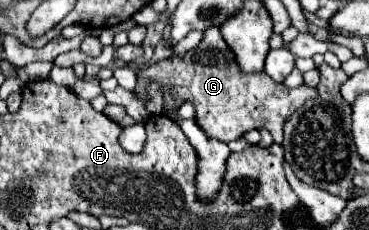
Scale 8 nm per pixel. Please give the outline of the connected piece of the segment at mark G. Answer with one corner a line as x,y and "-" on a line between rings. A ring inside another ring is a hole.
211,27
211,31
205,31
201,43
195,49
191,49
187,55
179,59
173,59
173,57
163,59
151,65
149,69
141,71
135,93
143,99
147,99
147,93
145,93
147,79
161,81
165,89
165,109
173,105
179,107
183,101
191,101
197,109
199,127
209,137
217,137
225,143
241,139
251,129
259,129
259,131
267,129
273,135
273,141
281,143
283,141
283,123
287,121
287,117
299,105
303,105
305,99
315,97
313,87
301,85
297,89
287,89
285,85
271,81
267,73
243,75
239,67
235,67
235,59
229,53
229,47
221,37
219,27
-
251,93
253,93
253,103
251,103

